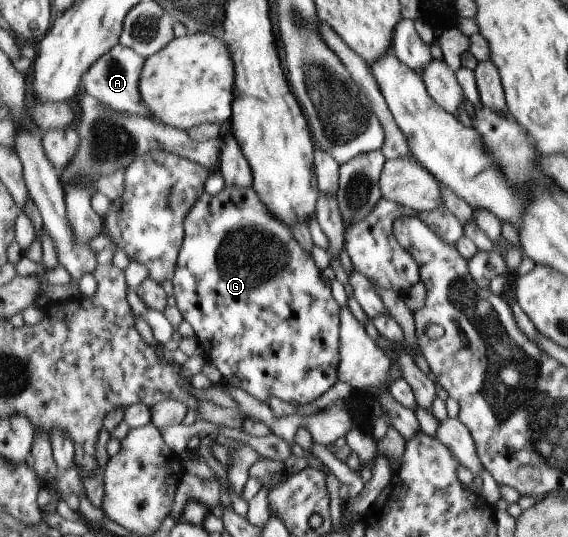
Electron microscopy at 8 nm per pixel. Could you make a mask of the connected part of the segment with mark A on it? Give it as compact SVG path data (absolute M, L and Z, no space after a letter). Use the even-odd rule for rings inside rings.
M118 44L112 51L106 53L85 73L81 86L83 91L94 95L102 103L110 105L116 111L130 113L132 115L144 115L152 118L150 109L142 101L140 95L140 77L146 60L140 57L134 49L126 45Z

